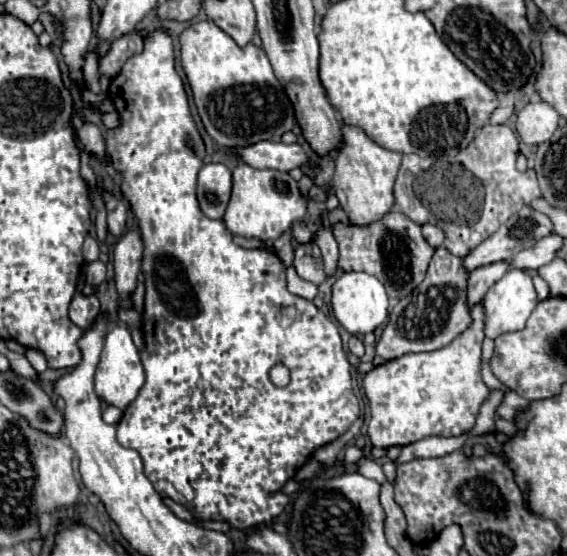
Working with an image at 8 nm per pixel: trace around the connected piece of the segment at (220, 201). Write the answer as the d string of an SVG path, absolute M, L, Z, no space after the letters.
M208 163L198 173L198 203L206 217L222 219L232 191L232 171L222 163Z

